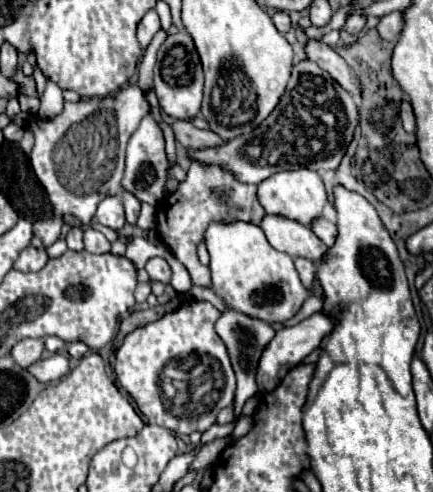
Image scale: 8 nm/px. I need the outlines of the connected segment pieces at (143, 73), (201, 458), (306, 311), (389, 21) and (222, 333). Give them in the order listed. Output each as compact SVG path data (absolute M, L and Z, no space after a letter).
M159 30L155 34L155 38L151 40L151 44L147 46L145 50L145 56L141 60L141 66L139 66L139 78L137 78L137 84L139 88L143 90L143 94L147 94L151 90L151 84L153 84L153 66L155 66L155 54L159 50L159 46L165 42L168 34L165 30Z
M225 436L225 438L215 438L215 440L209 442L209 444L203 444L203 446L197 450L193 462L189 464L189 472L199 472L199 470L209 468L209 466L217 460L217 456L219 456L221 450L225 448L225 444L229 444L229 442L231 442L229 436Z
M311 295L303 303L299 312L293 318L287 320L283 324L286 327L297 325L305 318L308 318L312 314L319 312L322 309L322 307L323 307L323 297Z
M391 12L391 14L383 16L377 30L381 32L381 36L385 36L385 40L397 40L403 30L403 14Z
M225 308L225 310L221 310L219 320L215 322L215 332L217 332L219 338L223 340L227 352L229 352L233 370L235 370L235 378L237 378L235 416L239 416L239 412L241 412L245 400L257 394L257 382L255 382L257 364L259 364L259 358L261 358L263 350L265 350L265 348L269 346L269 342L273 340L273 336L275 336L275 328L273 328L271 324L259 320L259 318L251 318L251 316L241 314L241 312L233 310L233 308Z

